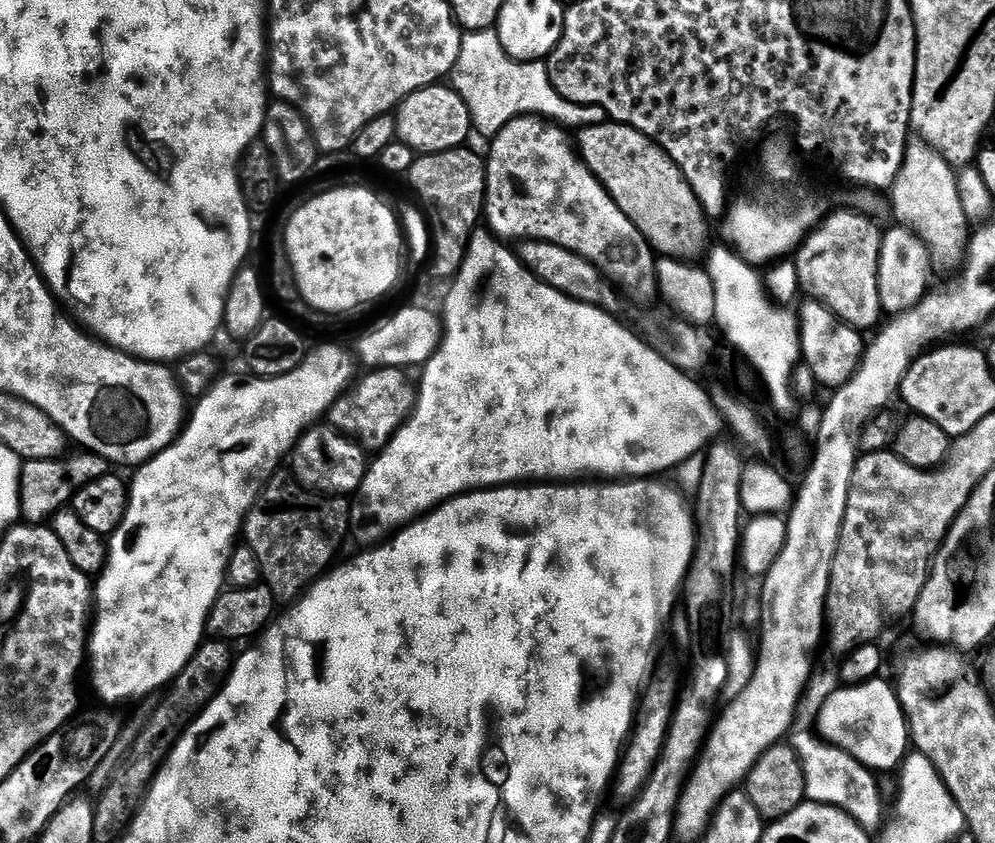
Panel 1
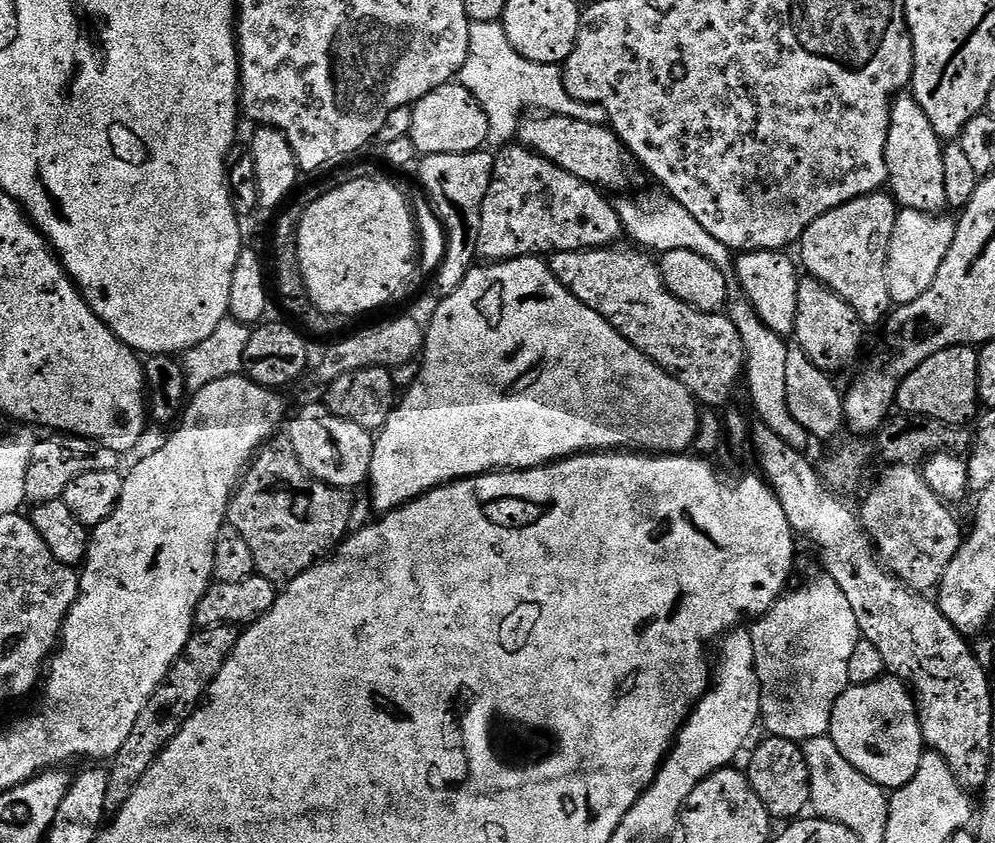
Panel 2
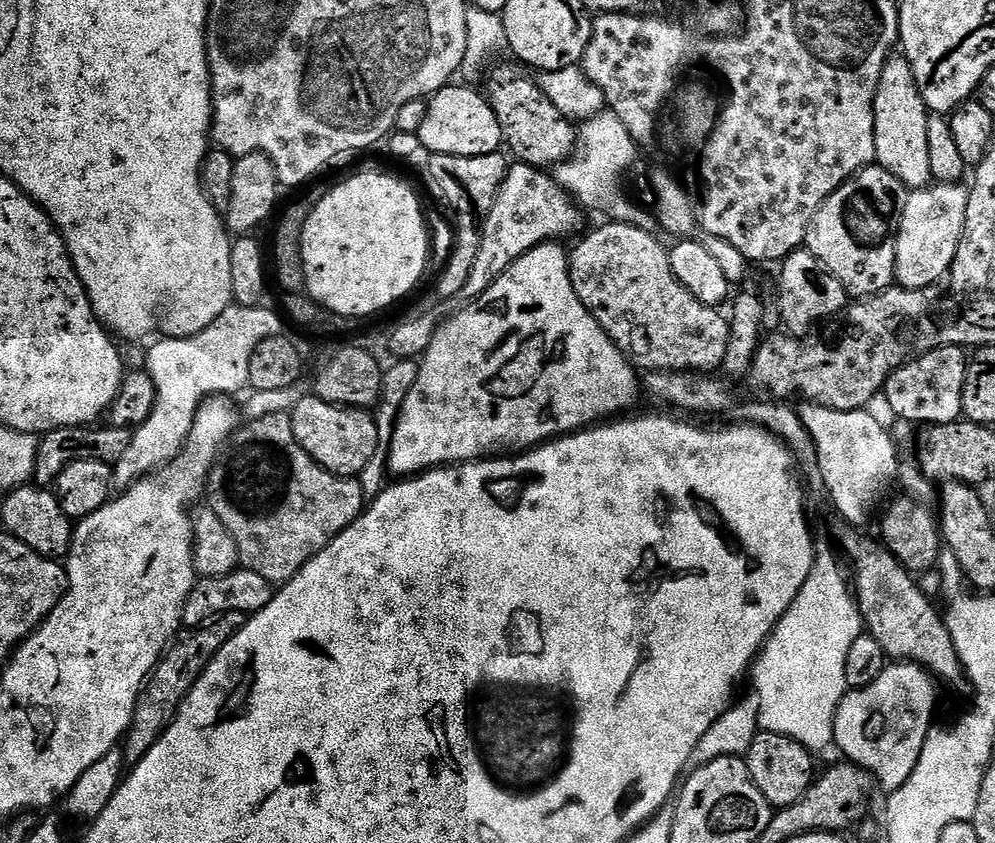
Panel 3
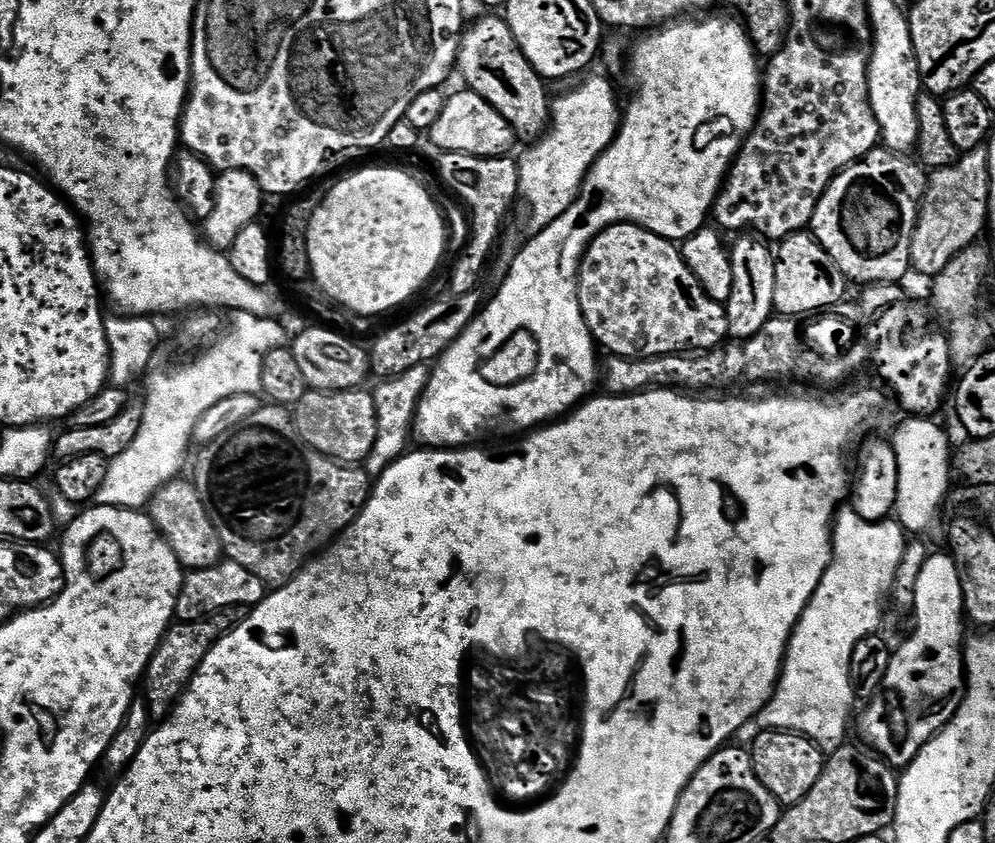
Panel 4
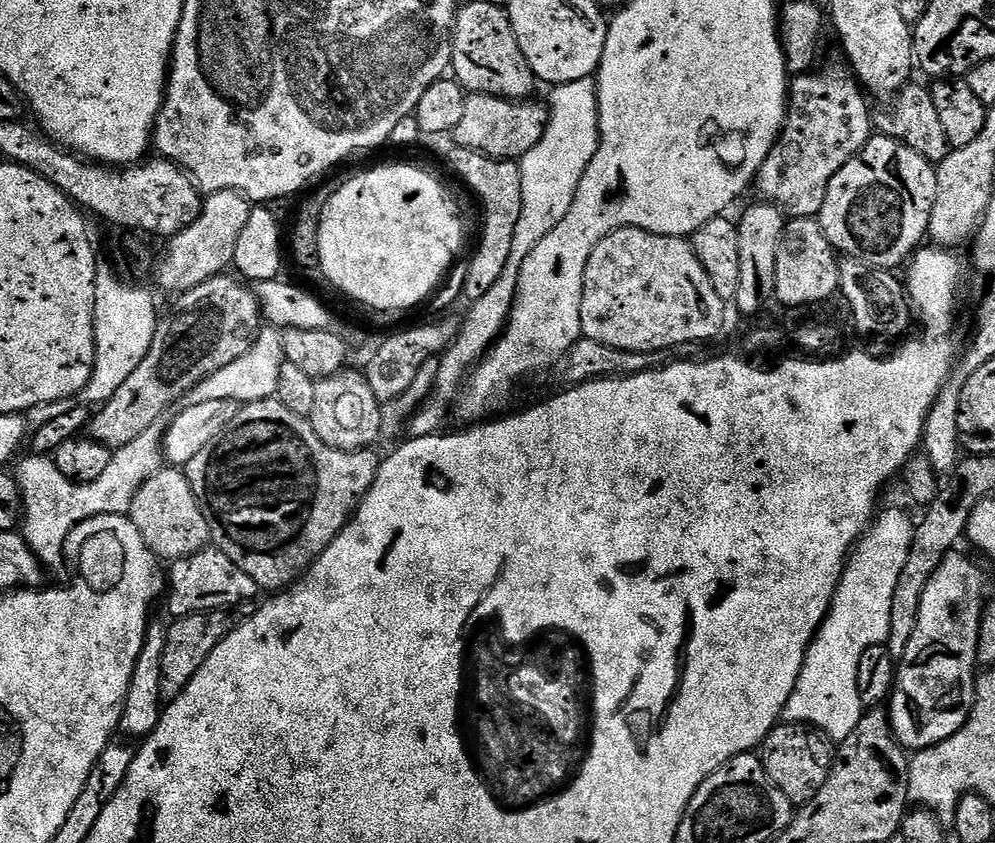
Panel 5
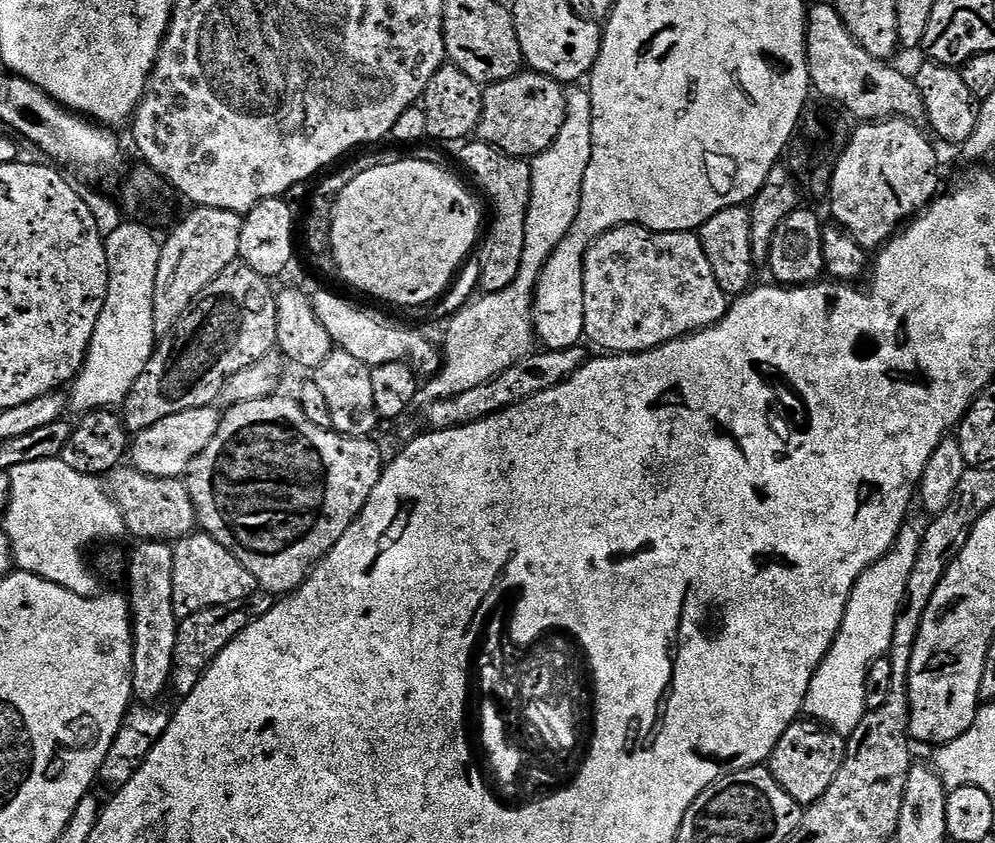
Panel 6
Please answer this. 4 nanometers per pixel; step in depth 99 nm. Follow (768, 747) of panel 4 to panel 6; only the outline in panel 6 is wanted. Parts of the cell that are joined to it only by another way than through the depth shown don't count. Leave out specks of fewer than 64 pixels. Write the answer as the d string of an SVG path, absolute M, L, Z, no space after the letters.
M819 722L804 723L794 723L784 731L782 738L778 738L778 746L774 746L768 757L766 767L794 802L807 806L818 802L818 798L830 790L830 782L834 782L844 761L846 740Z

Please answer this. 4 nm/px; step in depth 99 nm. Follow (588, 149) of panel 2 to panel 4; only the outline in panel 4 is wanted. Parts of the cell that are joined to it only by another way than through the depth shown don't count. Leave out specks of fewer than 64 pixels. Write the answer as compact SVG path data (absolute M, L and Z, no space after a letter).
M486 14L461 35L458 76L459 72L468 83L465 84L467 91L486 98L486 102L506 118L517 141L535 142L548 131L550 95L544 89L546 81L522 54L507 20L496 14Z

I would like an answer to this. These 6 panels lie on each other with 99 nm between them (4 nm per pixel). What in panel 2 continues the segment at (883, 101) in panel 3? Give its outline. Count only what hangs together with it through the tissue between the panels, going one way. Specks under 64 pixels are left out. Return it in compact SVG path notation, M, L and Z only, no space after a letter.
M900 94L892 101L890 130L886 138L887 187L901 209L940 214L948 208L946 202L946 174L942 170L944 150L926 110L918 106L915 96Z

